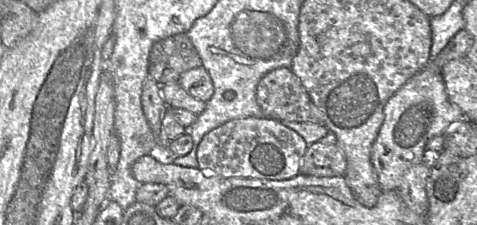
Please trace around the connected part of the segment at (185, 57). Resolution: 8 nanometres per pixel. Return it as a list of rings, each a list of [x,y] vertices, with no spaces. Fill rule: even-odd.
[[[186,33],[157,41],[148,59],[149,75],[161,86],[177,83],[181,74],[202,66],[202,61]]]

